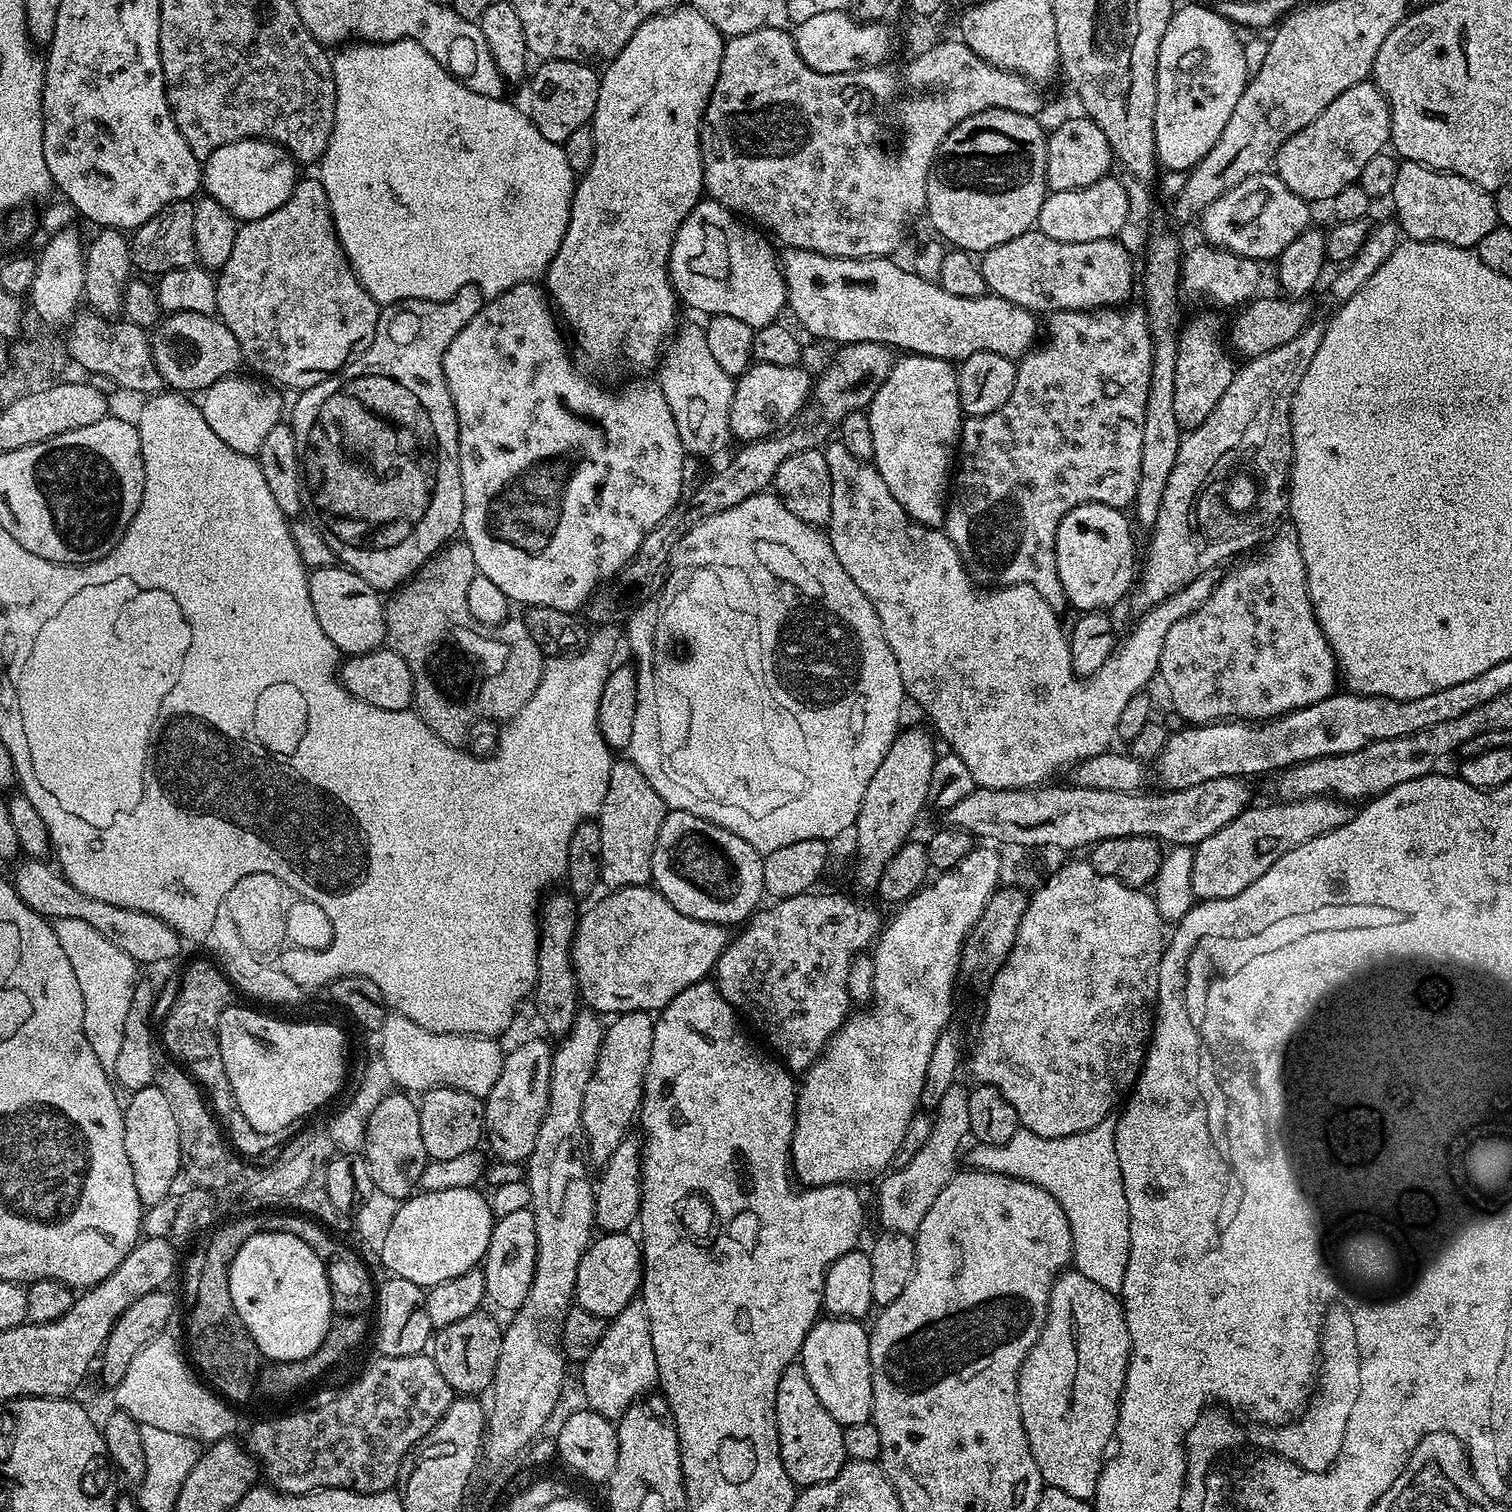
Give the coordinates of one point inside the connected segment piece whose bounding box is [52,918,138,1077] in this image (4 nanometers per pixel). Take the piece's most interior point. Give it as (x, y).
(107, 976)

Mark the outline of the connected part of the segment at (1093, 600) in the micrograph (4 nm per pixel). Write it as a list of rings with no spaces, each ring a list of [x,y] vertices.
[[[1083,504],[1078,506],[1074,510],[1070,510],[1070,514],[1066,514],[1062,518],[1062,522],[1058,526],[1058,534],[1056,535],[1056,565],[1058,566],[1058,578],[1062,582],[1062,590],[1066,594],[1069,605],[1077,613],[1083,614],[1086,612],[1099,612],[1101,610],[1111,609],[1111,604],[1116,604],[1120,599],[1127,597],[1129,595],[1130,589],[1134,584],[1134,577],[1138,572],[1138,552],[1136,556],[1136,540],[1132,537],[1133,525],[1130,523],[1128,525],[1128,520],[1124,517],[1125,513],[1119,508],[1111,508],[1105,504]]]

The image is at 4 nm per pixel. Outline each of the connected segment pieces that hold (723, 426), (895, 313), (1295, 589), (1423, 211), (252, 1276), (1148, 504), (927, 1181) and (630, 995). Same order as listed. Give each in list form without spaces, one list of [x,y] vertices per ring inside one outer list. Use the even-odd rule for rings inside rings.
[[[681,323],[675,329],[658,361],[658,383],[666,402],[670,406],[670,414],[674,414],[674,426],[678,426],[678,438],[682,438],[682,446],[689,457],[708,456],[716,452],[727,440],[730,440],[730,402],[734,387],[733,377],[728,376],[718,362],[710,355],[710,346],[706,346],[706,334],[698,323]]]
[[[788,248],[785,253],[782,267],[784,285],[788,291],[787,307],[817,341],[833,340],[836,346],[858,342],[887,344],[893,350],[904,348],[900,350],[908,354],[933,356],[949,362],[959,362],[979,352],[1019,358],[1025,352],[1032,351],[1037,343],[1037,313],[1012,304],[1001,296],[985,294],[978,298],[958,298],[958,294],[946,294],[939,282],[927,281],[911,267],[903,268],[895,264],[895,259],[886,256],[847,260],[814,254],[801,248]]]
[[[1284,527],[1279,529],[1279,532],[1281,531],[1280,536],[1273,535],[1271,537],[1271,539],[1273,538],[1272,541],[1269,539],[1259,551],[1252,554],[1257,554],[1257,556],[1249,555],[1244,558],[1249,558],[1249,560],[1241,559],[1239,561],[1241,564],[1237,568],[1230,569],[1225,576],[1221,575],[1217,579],[1216,589],[1210,594],[1210,598],[1206,598],[1206,602],[1202,606],[1198,606],[1198,610],[1194,610],[1194,614],[1182,618],[1182,622],[1174,622],[1170,634],[1166,634],[1166,643],[1162,645],[1162,658],[1160,659],[1158,676],[1161,681],[1164,679],[1164,688],[1168,691],[1169,698],[1172,699],[1172,708],[1184,719],[1181,721],[1195,726],[1197,724],[1227,722],[1233,718],[1245,722],[1275,720],[1278,716],[1285,716],[1287,712],[1305,708],[1314,702],[1322,702],[1327,696],[1333,695],[1337,691],[1338,665],[1336,656],[1324,636],[1324,631],[1320,628],[1320,623],[1316,620],[1316,611],[1312,608],[1312,599],[1308,593],[1308,571],[1306,570],[1306,562],[1302,562],[1300,543],[1295,531],[1291,527]]]
[[[1405,160],[1398,166],[1398,178],[1394,182],[1390,203],[1396,207],[1395,219],[1399,231],[1409,240],[1429,240],[1475,249],[1476,244],[1482,242],[1486,234],[1490,234],[1490,230],[1498,227],[1496,202],[1491,191],[1474,186],[1474,182],[1455,176],[1452,172],[1438,172],[1435,168],[1428,168],[1413,160]]]
[[[260,1231],[236,1250],[229,1267],[230,1293],[238,1317],[261,1357],[269,1356],[267,1359],[272,1362],[304,1360],[322,1346],[328,1329],[334,1323],[331,1287],[325,1265],[315,1247],[306,1246],[306,1243],[292,1234]]]
[[[1160,232],[1148,240],[1148,249],[1144,252],[1144,301],[1142,307],[1148,317],[1148,329],[1152,335],[1152,373],[1146,398],[1146,414],[1142,422],[1142,470],[1138,474],[1138,494],[1133,498],[1130,508],[1136,511],[1135,523],[1141,524],[1144,530],[1150,530],[1158,518],[1158,510],[1162,506],[1162,494],[1166,491],[1166,481],[1170,478],[1170,470],[1174,470],[1174,462],[1178,459],[1178,446],[1182,439],[1182,429],[1178,422],[1178,414],[1174,414],[1174,370],[1178,362],[1178,335],[1182,326],[1180,320],[1180,296],[1182,297],[1182,247],[1176,236],[1168,232]]]
[[[954,1083],[946,1090],[942,1100],[936,1104],[934,1115],[936,1121],[924,1140],[924,1145],[901,1166],[889,1171],[879,1181],[880,1194],[876,1200],[876,1212],[880,1215],[880,1228],[886,1232],[897,1232],[915,1237],[916,1231],[922,1226],[922,1218],[934,1206],[934,1198],[942,1194],[942,1190],[952,1181],[958,1171],[956,1165],[956,1151],[960,1148],[964,1136],[970,1133],[970,1106],[968,1105],[969,1089],[960,1088]],[[897,1171],[897,1172],[896,1172]],[[885,1179],[885,1180],[884,1180]],[[884,1180],[884,1181],[883,1181]]]
[[[655,887],[617,888],[604,895],[608,896],[602,897],[585,916],[583,913],[577,919],[576,933],[572,939],[572,969],[576,975],[576,990],[579,999],[583,1003],[585,1000],[588,1003],[585,1005],[597,1014],[605,1014],[604,1012],[612,1012],[611,1014],[619,1014],[622,1012],[659,1013],[660,1009],[667,1006],[674,998],[678,998],[678,994],[682,994],[682,990],[686,990],[690,986],[697,984],[699,980],[705,979],[715,969],[718,958],[723,954],[724,947],[728,945],[730,932],[725,925],[695,920],[686,914],[682,914],[678,910],[674,910],[674,906],[670,906],[670,902],[666,902],[666,898],[661,892],[656,891]]]

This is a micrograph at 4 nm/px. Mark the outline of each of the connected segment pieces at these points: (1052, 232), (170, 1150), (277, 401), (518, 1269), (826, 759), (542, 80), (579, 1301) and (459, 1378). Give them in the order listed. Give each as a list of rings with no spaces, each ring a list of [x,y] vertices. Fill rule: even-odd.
[[[1105,178],[1078,190],[1049,191],[1042,202],[1036,224],[1058,242],[1098,242],[1119,237],[1120,231],[1129,223],[1128,198],[1119,179]]]
[[[153,1086],[131,1093],[123,1110],[126,1158],[130,1158],[130,1170],[134,1170],[134,1190],[138,1190],[141,1204],[151,1206],[170,1195],[176,1175],[182,1172],[177,1122],[167,1098]]]
[[[240,374],[224,377],[205,389],[204,400],[200,402],[201,412],[212,432],[232,450],[247,456],[259,453],[263,439],[282,418],[281,391],[271,383],[256,380],[242,378]]]
[[[531,1207],[497,1219],[492,1226],[490,1246],[486,1246],[486,1254],[482,1261],[487,1303],[497,1304],[502,1311],[508,1312],[507,1314],[515,1314],[530,1294],[537,1258],[536,1223]]]
[[[775,494],[751,496],[746,498],[746,502],[738,502],[738,506],[722,510],[691,528],[676,543],[670,567],[655,592],[660,598],[649,595],[639,605],[639,615],[646,620],[652,616],[686,620],[684,624],[690,628],[690,636],[696,648],[694,666],[688,672],[684,668],[678,668],[676,680],[650,682],[647,674],[640,676],[640,697],[634,718],[634,734],[630,734],[626,756],[638,766],[638,770],[642,770],[642,774],[646,774],[646,782],[654,786],[654,791],[658,798],[662,798],[665,809],[689,812],[710,821],[714,826],[722,826],[722,830],[738,834],[742,842],[750,842],[750,846],[754,846],[754,850],[761,854],[782,850],[782,846],[790,846],[793,842],[806,842],[806,838],[832,842],[835,841],[835,836],[842,835],[847,828],[849,831],[858,818],[862,797],[866,795],[866,786],[870,786],[870,778],[874,778],[878,766],[882,766],[882,758],[886,758],[901,727],[900,711],[906,705],[906,693],[902,674],[898,674],[898,662],[894,662],[894,654],[886,642],[886,634],[882,634],[882,622],[878,622],[878,614],[870,598],[866,598],[866,594],[858,590],[854,578],[850,578],[850,574],[846,574],[842,567],[842,562],[838,562],[838,554],[834,554],[834,546],[830,546],[827,535],[817,525],[794,518],[794,514],[786,510],[786,506]],[[656,600],[680,600],[682,608],[670,608],[666,602],[656,608]]]
[[[545,60],[539,66],[541,68],[536,73],[531,73],[532,97],[526,108],[542,138],[564,145],[574,130],[585,127],[591,121],[598,102],[600,76],[592,69],[595,67],[578,60]]]
[[[631,1231],[606,1232],[597,1235],[588,1245],[578,1262],[576,1275],[575,1303],[592,1316],[599,1316],[607,1322],[622,1310],[633,1307],[640,1296],[640,1286],[644,1278],[644,1258],[642,1245]]]
[[[481,1310],[470,1314],[470,1318],[462,1318],[462,1322],[454,1322],[454,1326],[446,1326],[435,1333],[430,1344],[430,1355],[434,1366],[442,1373],[442,1378],[450,1382],[453,1393],[456,1394],[480,1394],[487,1393],[492,1387],[492,1380],[496,1377],[498,1366],[498,1354],[502,1350],[502,1324],[499,1324],[492,1316],[487,1316],[487,1311]]]

